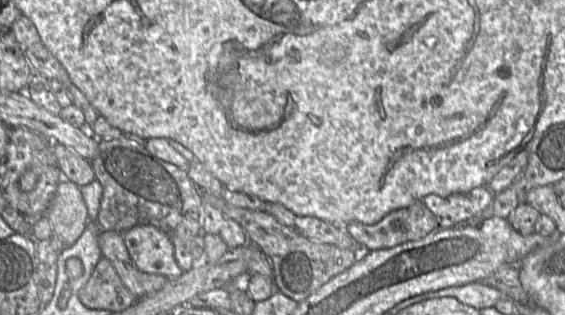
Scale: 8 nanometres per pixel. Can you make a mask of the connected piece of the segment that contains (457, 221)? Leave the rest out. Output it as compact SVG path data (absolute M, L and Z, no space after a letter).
M477 187L467 193L456 193L447 197L430 194L422 201L435 216L438 229L448 229L476 221L493 199L494 194L488 187Z

